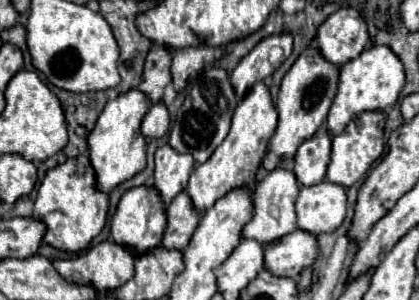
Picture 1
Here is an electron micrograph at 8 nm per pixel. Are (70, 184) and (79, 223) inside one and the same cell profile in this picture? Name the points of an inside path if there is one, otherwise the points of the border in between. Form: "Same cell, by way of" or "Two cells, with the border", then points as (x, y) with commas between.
Same cell, by way of (76, 191), (77, 208), (82, 221)

